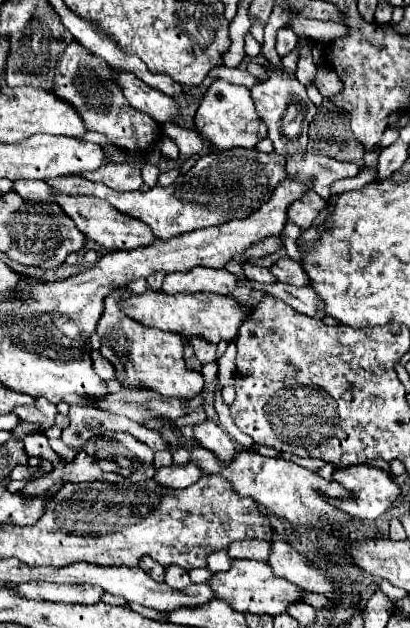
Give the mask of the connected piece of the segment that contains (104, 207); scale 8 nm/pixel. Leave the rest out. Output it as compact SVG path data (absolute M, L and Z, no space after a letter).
M51 191L51 199L55 205L59 205L63 209L65 215L69 215L77 229L91 241L103 245L103 247L109 247L109 249L135 249L135 247L145 247L149 243L155 241L153 233L149 231L149 227L145 227L145 223L133 219L133 217L127 217L127 215L121 215L121 211L113 209L109 203L97 199L97 197L91 197L91 195L67 195L67 193L61 193L61 191Z

